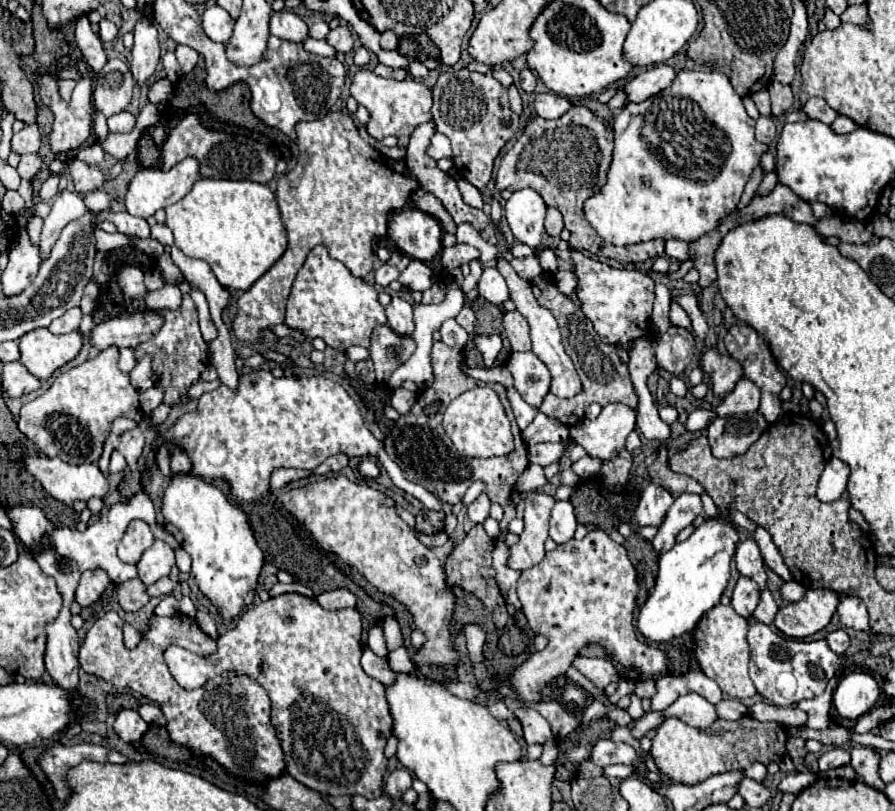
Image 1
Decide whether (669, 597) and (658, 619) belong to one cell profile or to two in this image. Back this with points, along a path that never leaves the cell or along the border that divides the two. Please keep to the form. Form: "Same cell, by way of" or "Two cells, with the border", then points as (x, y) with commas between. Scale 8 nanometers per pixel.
Same cell, by way of (665, 608)

